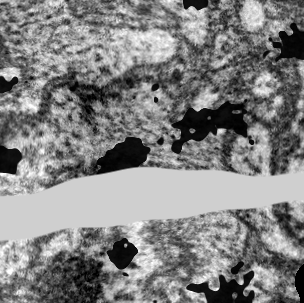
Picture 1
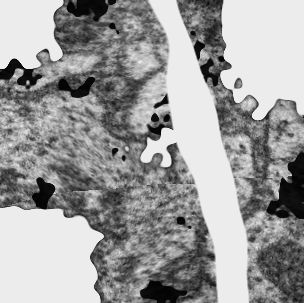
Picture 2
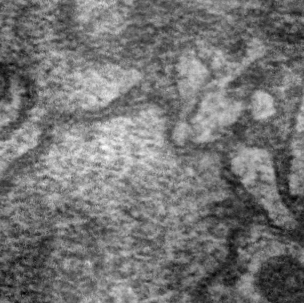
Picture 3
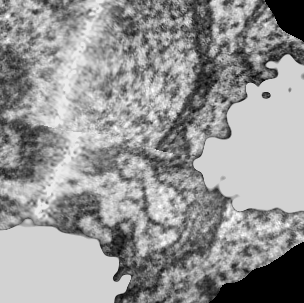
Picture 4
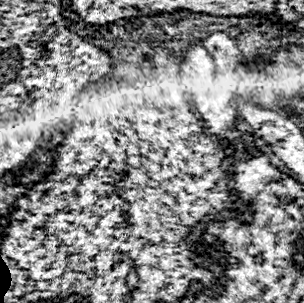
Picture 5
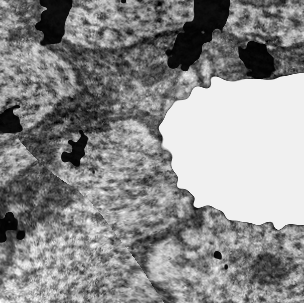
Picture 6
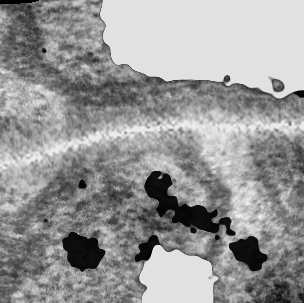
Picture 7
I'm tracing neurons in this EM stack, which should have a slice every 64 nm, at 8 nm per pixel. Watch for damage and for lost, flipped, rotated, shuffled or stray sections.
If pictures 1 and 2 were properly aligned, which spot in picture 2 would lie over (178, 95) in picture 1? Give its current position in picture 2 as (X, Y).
(117, 101)

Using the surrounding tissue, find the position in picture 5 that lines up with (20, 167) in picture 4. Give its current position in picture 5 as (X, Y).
(282, 177)

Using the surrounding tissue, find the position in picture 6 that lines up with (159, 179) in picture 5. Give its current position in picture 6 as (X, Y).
(116, 195)

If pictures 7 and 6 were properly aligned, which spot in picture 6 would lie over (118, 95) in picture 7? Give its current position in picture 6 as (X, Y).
(114, 67)

